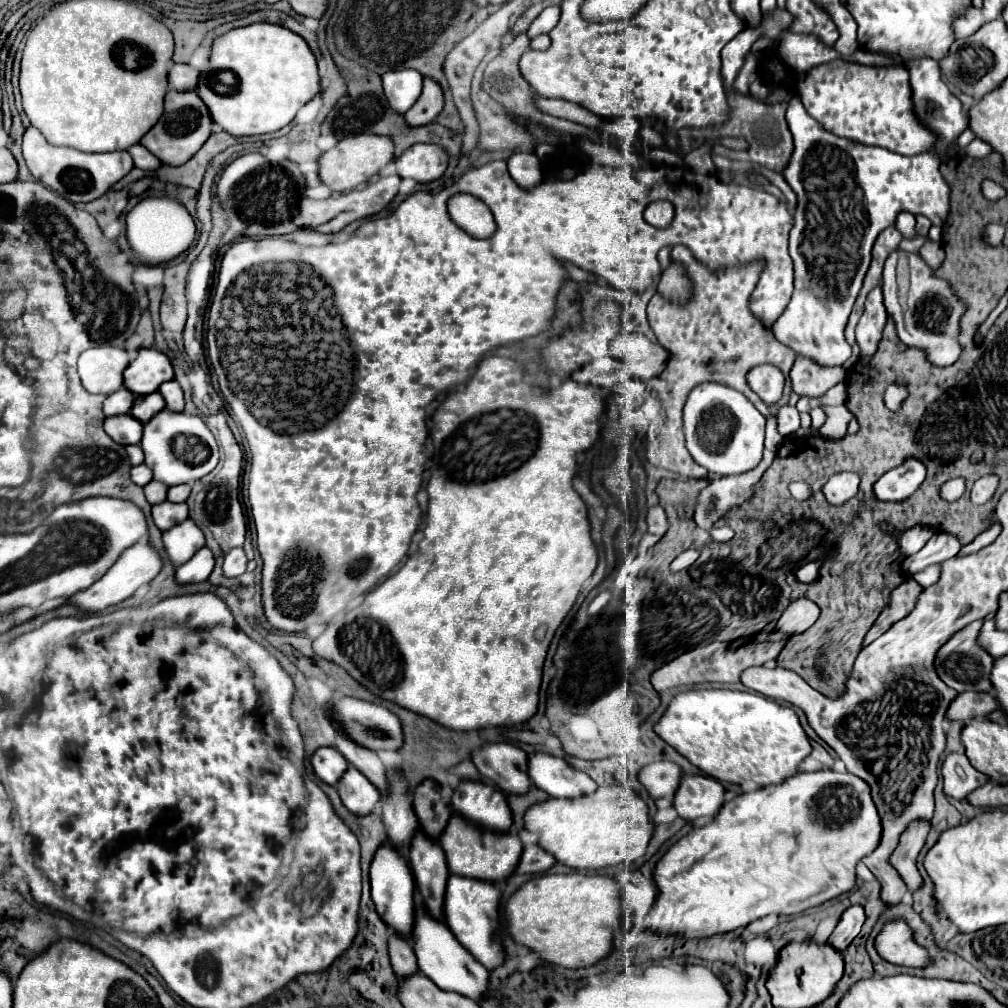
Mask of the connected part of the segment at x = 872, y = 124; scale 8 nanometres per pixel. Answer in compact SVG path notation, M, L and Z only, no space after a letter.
M777 55L766 56L765 59L766 62L762 62L765 73L772 75L772 77L766 77L767 82L786 85L800 94L806 112L814 120L818 120L826 130L830 130L838 136L862 142L862 144L884 146L888 150L894 150L894 152L904 154L904 156L924 152L934 144L934 134L928 132L928 128L924 128L920 122L916 122L916 116L912 114L908 72L902 64L898 64L898 66L862 66L862 64L856 64L856 62L834 60L834 62L828 62L828 64L822 64L822 66L816 66L812 70L808 70L806 80L800 80L796 79L796 76L782 64Z

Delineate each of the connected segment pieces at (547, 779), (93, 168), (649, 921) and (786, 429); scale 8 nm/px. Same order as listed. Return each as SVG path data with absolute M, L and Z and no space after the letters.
M534 754L528 760L528 768L534 786L548 792L552 798L580 798L596 792L598 788L588 774L574 770L562 758Z
M34 126L26 128L24 132L24 160L28 164L28 170L34 178L38 178L42 184L46 184L50 190L66 198L68 202L92 202L106 194L120 178L124 178L132 168L132 156L128 152L104 152L104 154L88 154L74 148L64 146L52 146L46 142L46 138L36 130Z
M834 770L798 772L798 774L782 780L780 784L762 786L756 792L746 792L746 794L740 794L738 798L726 802L722 806L722 810L718 812L718 816L710 824L706 824L702 828L694 828L680 842L676 842L664 854L664 858L656 866L654 882L656 882L660 894L655 898L653 892L647 892L647 900L644 903L644 908L647 912L643 917L642 924L652 928L652 930L656 930L656 932L664 932L664 934L676 932L676 934L684 934L684 936L696 938L696 936L712 936L712 934L718 934L718 932L730 932L730 930L744 928L752 920L768 916L772 912L776 912L776 914L798 914L798 912L804 912L804 910L808 910L812 906L818 906L818 904L822 904L826 900L832 900L832 898L848 892L854 886L854 882L856 882L856 872L854 872L856 864L878 846L880 838L882 838L880 816L876 812L876 806L874 806L872 794L870 794L870 786L862 778L858 778L858 776L850 774L850 772L840 774L840 772L834 772Z
M790 404L782 406L782 408L778 410L778 432L780 432L782 436L790 436L790 434L794 434L798 428L800 428L800 416L798 416L796 406L790 406Z

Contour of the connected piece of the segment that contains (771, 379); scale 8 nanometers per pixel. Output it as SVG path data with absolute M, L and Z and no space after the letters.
M760 364L754 366L748 374L746 380L748 386L768 404L776 406L778 400L784 396L784 374L774 366L774 364Z

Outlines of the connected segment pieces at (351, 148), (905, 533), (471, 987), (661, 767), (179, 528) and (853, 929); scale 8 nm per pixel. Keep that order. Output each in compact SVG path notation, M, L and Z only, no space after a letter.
M356 134L340 140L332 150L320 156L320 180L328 184L334 192L354 190L366 184L368 178L376 176L388 162L394 160L394 142L388 136L378 134Z
M884 524L882 532L892 536L898 544L898 552L902 552L906 556L916 554L928 542L928 538L932 536L932 530L928 526L912 526L912 528L906 528L906 530L898 530L890 524Z
M422 906L416 908L416 922L414 922L412 938L414 938L412 948L418 958L418 966L434 984L438 984L442 990L458 992L476 1002L482 1002L484 998L488 998L490 972L484 966L480 966L480 962L476 962L476 958L472 958L472 954L468 954L464 946L460 946L460 942L456 940L456 936L448 930L444 922L432 922L432 918L424 914Z
M668 760L652 762L646 768L642 768L640 774L638 774L640 782L646 786L650 796L656 798L656 800L676 792L680 776L682 776L680 766L674 764L674 762L668 762Z
M188 518L182 524L176 524L174 528L166 530L162 534L162 542L164 542L166 554L172 560L172 564L180 566L180 564L188 562L204 546L204 534Z
M850 906L840 922L836 924L832 936L828 938L828 944L838 950L838 952L846 952L846 948L850 946L850 942L860 934L860 928L864 924L864 908L860 906Z

